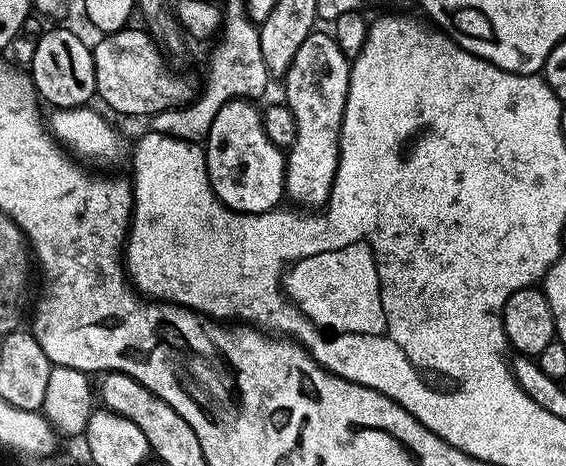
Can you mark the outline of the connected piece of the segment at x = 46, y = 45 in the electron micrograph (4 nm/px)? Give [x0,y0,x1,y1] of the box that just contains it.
[29,28,96,109]

